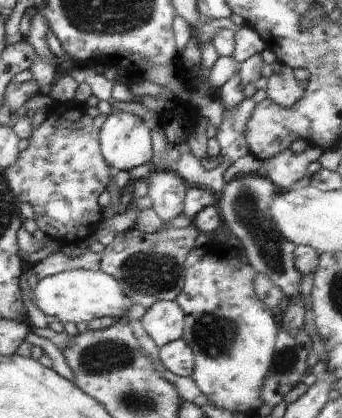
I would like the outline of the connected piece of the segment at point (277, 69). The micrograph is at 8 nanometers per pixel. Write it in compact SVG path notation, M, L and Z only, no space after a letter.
M278 61L271 66L272 74L267 78L267 98L282 108L292 108L302 98L305 85L300 80L296 80L294 69L289 65Z

